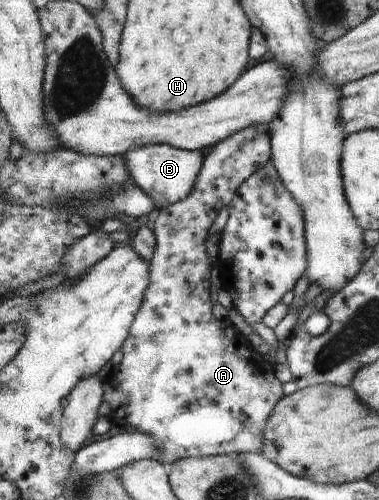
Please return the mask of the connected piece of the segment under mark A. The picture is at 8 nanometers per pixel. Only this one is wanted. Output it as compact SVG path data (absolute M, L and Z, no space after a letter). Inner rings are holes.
M268 125L251 126L241 130L241 132L233 134L233 136L225 138L217 145L212 146L207 152L205 152L205 160L201 172L198 174L197 184L194 186L194 192L190 194L185 200L171 204L160 209L159 216L153 226L153 232L155 234L157 246L153 258L150 262L150 286L146 290L145 300L142 302L142 306L138 310L138 314L134 318L134 322L130 326L130 336L126 338L126 342L123 345L123 359L117 367L110 368L104 375L103 386L106 391L107 402L112 407L113 412L125 412L125 420L128 422L128 426L131 426L137 433L143 432L143 434L149 434L157 448L161 450L161 460L167 467L173 464L175 461L183 459L185 457L211 457L215 455L230 455L230 454L244 454L255 452L255 454L261 453L263 448L263 428L267 424L268 416L273 412L274 405L281 400L283 392L281 392L281 382L275 377L274 364L263 358L256 349L254 349L247 340L246 336L241 333L235 332L233 324L229 318L224 320L215 320L213 314L211 314L211 300L209 300L209 274L211 274L211 260L207 256L207 250L205 250L205 244L207 242L207 236L209 236L209 226L213 224L213 220L217 218L217 214L231 202L231 198L234 198L234 194L238 192L238 188L243 182L249 180L249 178L263 166L270 162L270 133Z

